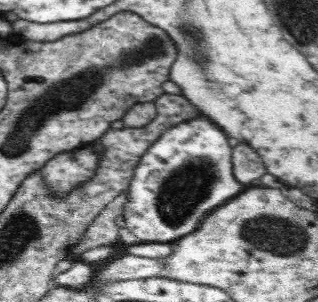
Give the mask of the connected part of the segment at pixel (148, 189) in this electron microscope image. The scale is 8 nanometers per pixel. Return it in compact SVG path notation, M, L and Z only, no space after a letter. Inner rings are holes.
M197 116L169 128L141 156L127 191L125 226L141 242L173 242L197 230L209 213L245 189L233 179L225 136Z

